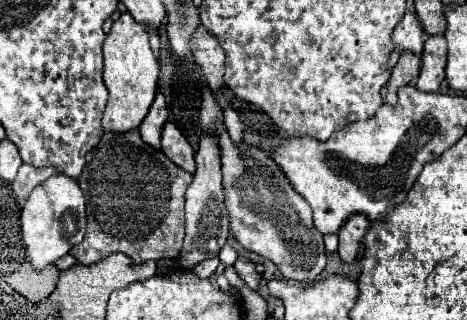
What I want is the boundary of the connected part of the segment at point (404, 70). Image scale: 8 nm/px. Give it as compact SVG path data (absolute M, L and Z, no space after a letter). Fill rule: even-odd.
M405 51L401 53L397 65L393 67L391 71L391 77L385 85L385 91L383 91L383 101L389 103L389 105L395 105L397 103L397 93L399 93L399 87L405 87L413 77L419 75L419 59L411 53L411 51Z

